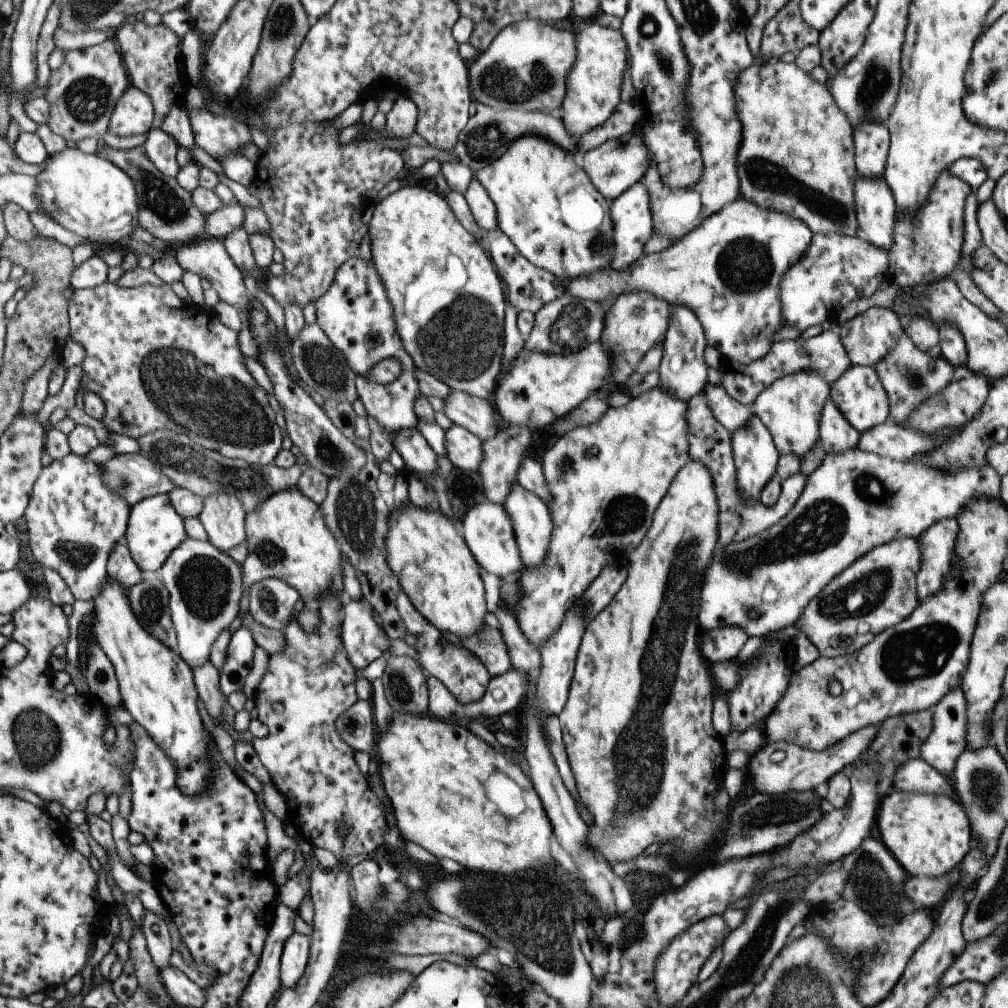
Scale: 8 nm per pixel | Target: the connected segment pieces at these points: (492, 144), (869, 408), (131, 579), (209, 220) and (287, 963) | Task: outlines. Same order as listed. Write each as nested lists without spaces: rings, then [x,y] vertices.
[[[479,102],[475,103],[475,113],[473,116],[467,119],[465,126],[459,131],[457,135],[455,144],[453,148],[450,148],[450,154],[457,160],[457,162],[464,164],[471,170],[472,173],[476,173],[481,169],[484,169],[490,162],[493,162],[496,158],[499,158],[501,154],[505,152],[507,145],[517,137],[520,137],[525,133],[537,133],[546,139],[549,139],[551,142],[558,144],[561,148],[564,148],[566,151],[569,151],[574,157],[578,158],[578,155],[575,156],[574,142],[572,137],[567,134],[565,127],[560,122],[559,118],[552,117],[547,113],[541,114],[541,112],[519,112],[515,110],[493,110],[489,106],[485,106]]]
[[[849,365],[836,381],[830,384],[828,396],[841,411],[843,418],[858,432],[862,433],[884,422],[889,414],[888,398],[873,367]]]
[[[123,541],[117,542],[108,554],[106,571],[109,577],[116,580],[124,588],[126,594],[130,586],[141,580],[141,570],[137,568],[129,556]]]
[[[227,205],[204,215],[204,232],[209,237],[222,239],[237,227],[242,227],[243,206]]]
[[[291,933],[283,943],[280,954],[280,984],[290,989],[301,978],[308,959],[309,936]]]

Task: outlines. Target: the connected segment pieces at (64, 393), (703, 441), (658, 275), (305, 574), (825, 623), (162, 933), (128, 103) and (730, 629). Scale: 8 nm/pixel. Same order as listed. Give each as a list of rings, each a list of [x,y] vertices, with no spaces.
[[[70,366],[66,369],[66,375],[62,383],[62,387],[54,397],[47,396],[43,401],[38,414],[39,422],[47,425],[47,418],[52,410],[63,408],[65,411],[70,409],[73,405],[79,404],[78,386],[82,375],[82,368],[77,366]]]
[[[702,392],[692,396],[686,402],[684,419],[687,423],[686,441],[688,444],[688,455],[692,461],[699,461],[709,473],[713,481],[714,493],[717,501],[717,542],[724,547],[728,542],[744,541],[747,537],[756,535],[780,518],[783,518],[804,487],[806,477],[797,472],[793,476],[780,480],[780,493],[773,506],[765,506],[759,500],[745,496],[736,485],[736,474],[732,459],[732,448],[730,445],[730,432],[715,420],[709,408],[707,408]]]
[[[737,198],[704,218],[701,224],[661,252],[641,255],[627,270],[617,272],[605,267],[567,279],[561,282],[561,286],[567,295],[596,303],[612,302],[620,294],[641,291],[663,298],[670,305],[687,306],[699,321],[706,344],[715,347],[728,363],[744,365],[765,356],[776,332],[785,327],[778,297],[780,278],[800,260],[812,235],[804,222],[777,211],[766,211],[752,202]]]
[[[295,485],[290,486],[289,488],[271,493],[268,498],[265,497],[261,502],[257,503],[257,506],[250,511],[247,511],[244,513],[244,542],[246,544],[246,551],[248,552],[246,554],[245,560],[240,564],[240,571],[242,572],[242,580],[241,582],[241,594],[239,604],[239,614],[234,618],[232,623],[230,624],[229,628],[231,630],[235,631],[238,629],[240,624],[240,614],[244,613],[248,610],[248,588],[252,587],[256,582],[259,582],[260,580],[263,580],[267,577],[275,577],[279,578],[279,580],[282,580],[285,582],[286,585],[292,586],[297,592],[299,599],[301,599],[301,602],[304,604],[307,602],[307,600],[311,600],[311,598],[316,599],[317,597],[320,597],[323,593],[326,593],[327,591],[339,591],[341,589],[340,586],[340,580],[341,580],[341,574],[342,569],[340,568],[340,560],[342,559],[342,553],[338,549],[338,546],[336,545],[335,539],[333,538],[333,535],[329,532],[329,529],[326,527],[326,524],[324,523],[322,514],[318,511],[318,505],[316,505],[312,500],[309,500]]]
[[[914,538],[876,546],[819,590],[794,622],[794,628],[813,643],[821,657],[856,653],[882,630],[907,618],[918,605],[916,572],[919,563],[920,548]]]
[[[144,910],[141,916],[140,929],[142,930],[146,947],[153,964],[158,968],[170,964],[171,943],[170,936],[161,916],[153,911]]]
[[[129,84],[113,107],[108,132],[117,136],[143,134],[152,128],[153,109],[149,97]]]
[[[738,626],[717,627],[704,631],[700,653],[709,663],[735,659],[748,636]]]

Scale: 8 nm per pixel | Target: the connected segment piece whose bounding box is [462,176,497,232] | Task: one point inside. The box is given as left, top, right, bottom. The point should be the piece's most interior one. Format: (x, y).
(479, 204)

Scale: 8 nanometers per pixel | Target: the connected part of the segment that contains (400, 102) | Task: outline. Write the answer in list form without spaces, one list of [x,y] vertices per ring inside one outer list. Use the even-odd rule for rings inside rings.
[[[397,94],[385,115],[382,132],[389,137],[404,138],[414,132],[417,109],[405,94]]]

